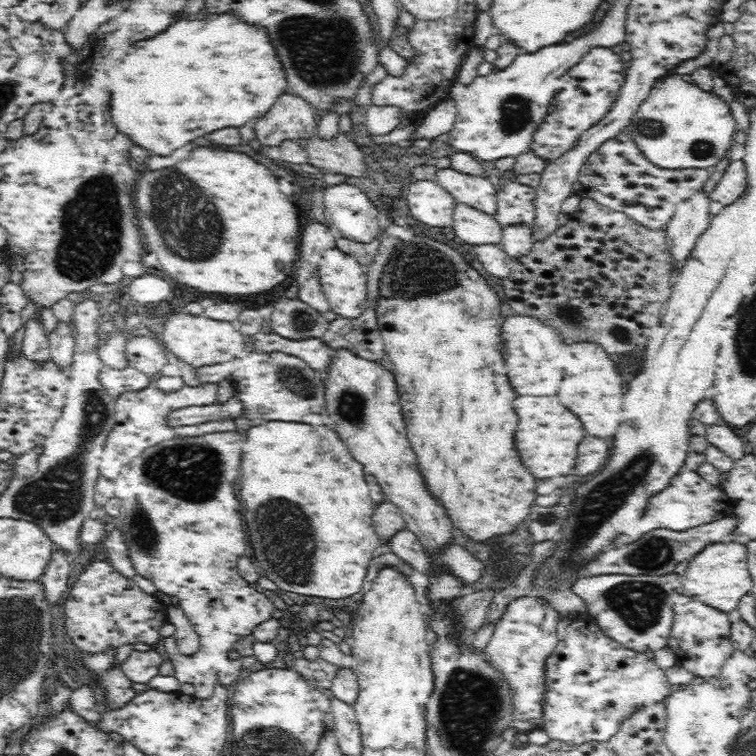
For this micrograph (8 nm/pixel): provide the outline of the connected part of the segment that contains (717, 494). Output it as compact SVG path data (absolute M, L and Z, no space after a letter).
M681 470L670 481L670 484L650 498L648 506L645 508L643 516L640 518L638 525L630 533L620 536L614 546L621 546L636 542L641 536L648 531L657 529L666 529L668 531L682 531L714 522L714 520L728 517L733 508L733 501L727 494L716 484L710 483L691 470Z

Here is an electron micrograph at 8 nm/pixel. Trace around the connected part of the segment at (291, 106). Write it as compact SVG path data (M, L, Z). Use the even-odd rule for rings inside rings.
M296 92L278 94L266 114L254 118L252 128L263 145L277 145L284 138L309 137L316 133L315 108Z

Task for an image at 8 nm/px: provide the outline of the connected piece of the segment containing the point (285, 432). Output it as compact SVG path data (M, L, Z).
M266 420L262 424L248 426L239 446L240 452L240 490L238 500L244 506L244 520L248 530L248 540L254 548L253 557L256 556L260 564L262 576L276 583L278 588L304 596L319 597L323 599L341 600L339 604L322 604L328 612L342 612L343 600L362 590L363 581L369 562L373 559L372 553L382 543L375 537L372 528L372 514L379 505L368 495L368 484L364 480L363 466L350 454L346 445L340 440L335 431L326 425L313 425L304 421Z

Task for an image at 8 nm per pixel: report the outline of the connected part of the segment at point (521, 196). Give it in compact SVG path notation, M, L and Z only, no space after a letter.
M516 181L498 186L498 190L495 190L495 221L502 228L512 225L529 226L534 218L534 195L535 188Z

